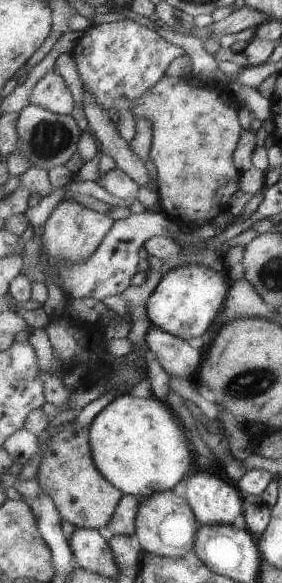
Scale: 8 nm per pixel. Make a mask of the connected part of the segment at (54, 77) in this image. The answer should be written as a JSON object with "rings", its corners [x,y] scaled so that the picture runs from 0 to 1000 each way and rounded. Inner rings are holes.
{"rings":[[[188,118],[170,120],[170,125],[128,142],[106,173],[170,190],[220,197],[255,194],[270,184],[262,163],[234,136]]]}

